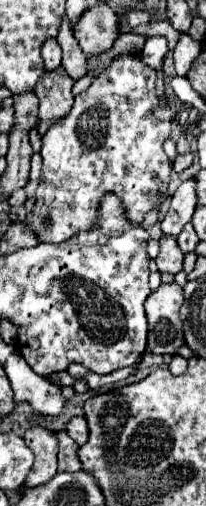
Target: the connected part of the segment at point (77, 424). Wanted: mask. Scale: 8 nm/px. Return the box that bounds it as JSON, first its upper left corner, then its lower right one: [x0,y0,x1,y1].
[67,416,89,446]

